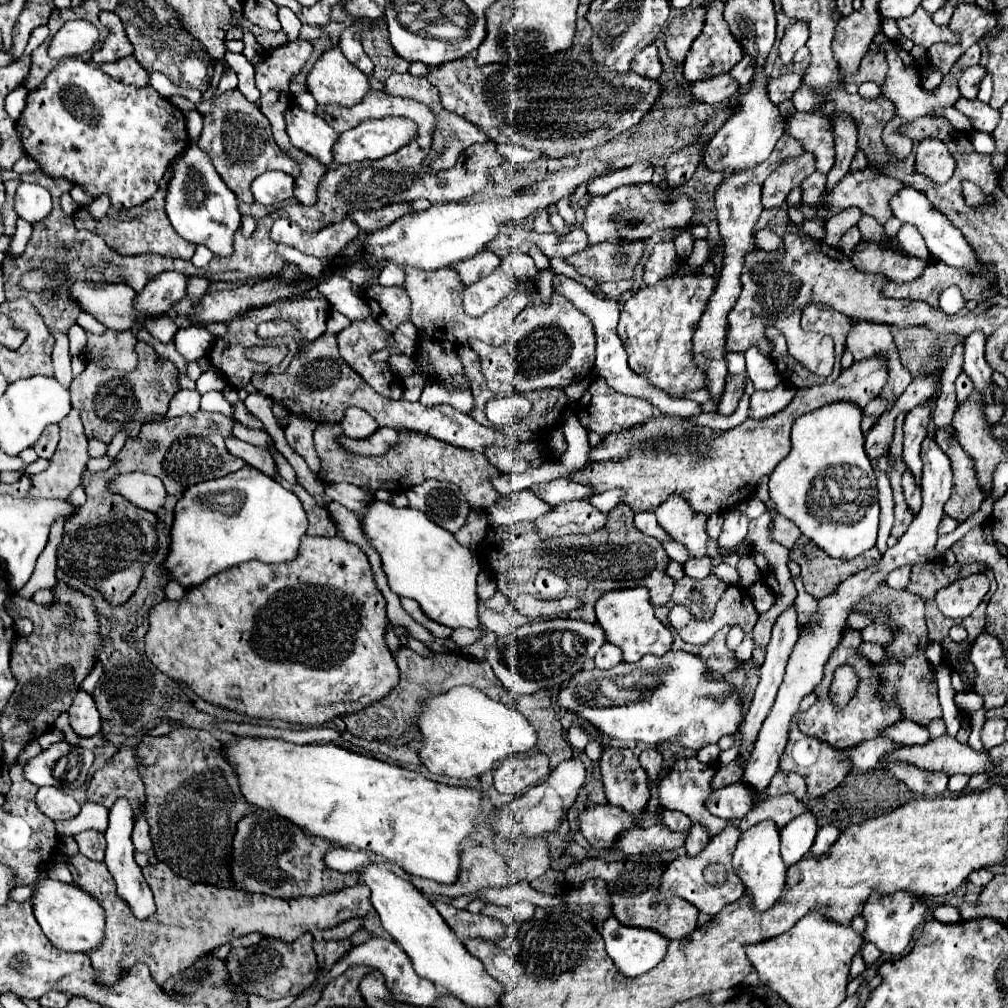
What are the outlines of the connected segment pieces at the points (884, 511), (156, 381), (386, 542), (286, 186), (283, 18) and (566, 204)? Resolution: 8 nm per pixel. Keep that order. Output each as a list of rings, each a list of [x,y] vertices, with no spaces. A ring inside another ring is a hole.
[[[875,468],[875,478],[877,478],[877,484],[879,484],[879,496],[881,496],[881,524],[879,524],[877,548],[881,552],[885,552],[889,530],[893,526],[893,492],[891,492],[891,482],[885,476],[885,472]]]
[[[137,342],[135,352],[139,362],[133,372],[113,372],[113,368],[89,362],[87,368],[73,378],[71,402],[81,410],[81,422],[87,438],[97,438],[109,444],[121,430],[127,430],[129,438],[135,438],[145,416],[167,412],[173,394],[179,390],[177,366],[171,360],[167,360],[165,366],[157,366],[157,352],[145,342]]]
[[[373,500],[361,524],[365,536],[381,554],[389,586],[397,596],[417,600],[421,610],[443,626],[479,628],[477,574],[481,568],[473,550],[461,546],[451,532],[431,522],[415,508],[395,508],[393,504]]]
[[[265,172],[257,176],[257,180],[253,180],[251,184],[255,202],[263,206],[271,206],[291,198],[293,188],[295,188],[295,178],[285,172]]]
[[[279,8],[279,22],[283,26],[283,30],[287,32],[289,40],[297,40],[297,34],[299,34],[299,28],[301,28],[301,22],[299,18],[293,14],[293,10],[289,8]]]
[[[571,196],[561,198],[561,200],[557,202],[557,210],[559,210],[559,214],[565,218],[565,222],[569,222],[569,224],[575,222],[575,210],[573,210],[573,206],[571,206]]]

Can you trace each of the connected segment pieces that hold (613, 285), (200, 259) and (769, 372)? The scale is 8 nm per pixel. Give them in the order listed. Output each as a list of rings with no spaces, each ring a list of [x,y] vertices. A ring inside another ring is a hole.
[[[621,280],[621,282],[603,282],[603,284],[597,284],[599,290],[603,290],[609,298],[617,298],[621,296],[625,290],[631,288],[631,280]]]
[[[197,246],[195,256],[191,258],[191,262],[193,262],[195,266],[205,266],[211,258],[213,258],[213,252],[211,252],[207,246]]]
[[[751,346],[745,352],[747,360],[747,374],[755,386],[755,390],[771,390],[781,382],[781,376],[777,376],[777,368],[771,360],[771,356],[763,354],[755,346]]]

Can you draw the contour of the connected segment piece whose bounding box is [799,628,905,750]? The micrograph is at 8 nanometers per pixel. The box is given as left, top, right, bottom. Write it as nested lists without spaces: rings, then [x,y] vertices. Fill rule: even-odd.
[[[845,630],[843,634],[843,642],[839,644],[839,648],[831,654],[827,666],[825,666],[825,676],[823,676],[823,682],[817,686],[815,694],[817,694],[817,702],[801,714],[799,718],[799,730],[809,734],[809,736],[815,736],[827,744],[831,744],[833,748],[839,748],[839,750],[845,750],[845,748],[853,748],[865,740],[873,740],[877,738],[885,728],[889,728],[889,724],[897,724],[899,720],[903,720],[903,710],[899,708],[899,704],[895,700],[887,702],[887,700],[881,700],[881,694],[879,694],[879,688],[883,684],[883,680],[879,676],[875,676],[875,664],[869,662],[865,656],[861,656],[857,650],[859,650],[859,644],[861,644],[861,632],[859,630]],[[841,664],[851,664],[855,668],[855,672],[859,674],[861,678],[861,684],[859,684],[859,690],[855,694],[855,698],[849,702],[849,706],[845,710],[835,710],[831,700],[829,700],[829,684],[831,684],[831,678],[833,678],[833,672],[837,666]]]

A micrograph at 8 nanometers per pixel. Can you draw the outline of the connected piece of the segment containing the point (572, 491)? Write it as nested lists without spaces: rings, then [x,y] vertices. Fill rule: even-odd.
[[[561,478],[561,480],[551,480],[549,484],[535,484],[533,488],[529,488],[533,494],[537,494],[541,500],[545,500],[547,504],[559,504],[565,500],[587,500],[593,496],[591,488],[581,486],[579,482],[573,482],[569,478]]]

